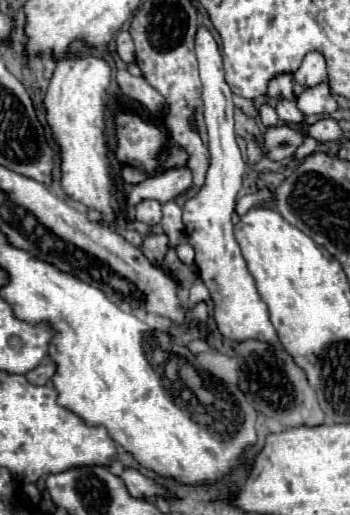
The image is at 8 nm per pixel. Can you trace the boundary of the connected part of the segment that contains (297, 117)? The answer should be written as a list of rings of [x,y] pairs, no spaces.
[[[277,101],[277,115],[287,125],[303,125],[305,113],[293,101]]]

